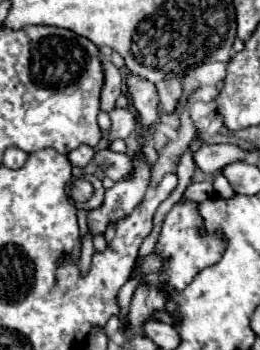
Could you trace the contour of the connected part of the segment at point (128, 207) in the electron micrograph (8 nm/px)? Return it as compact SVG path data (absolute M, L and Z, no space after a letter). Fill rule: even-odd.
M133 159L131 177L117 181L111 189L107 189L103 207L87 213L87 225L93 235L105 233L109 221L117 223L121 217L127 217L143 201L145 191L149 187L149 173L151 165L143 163L141 159Z

